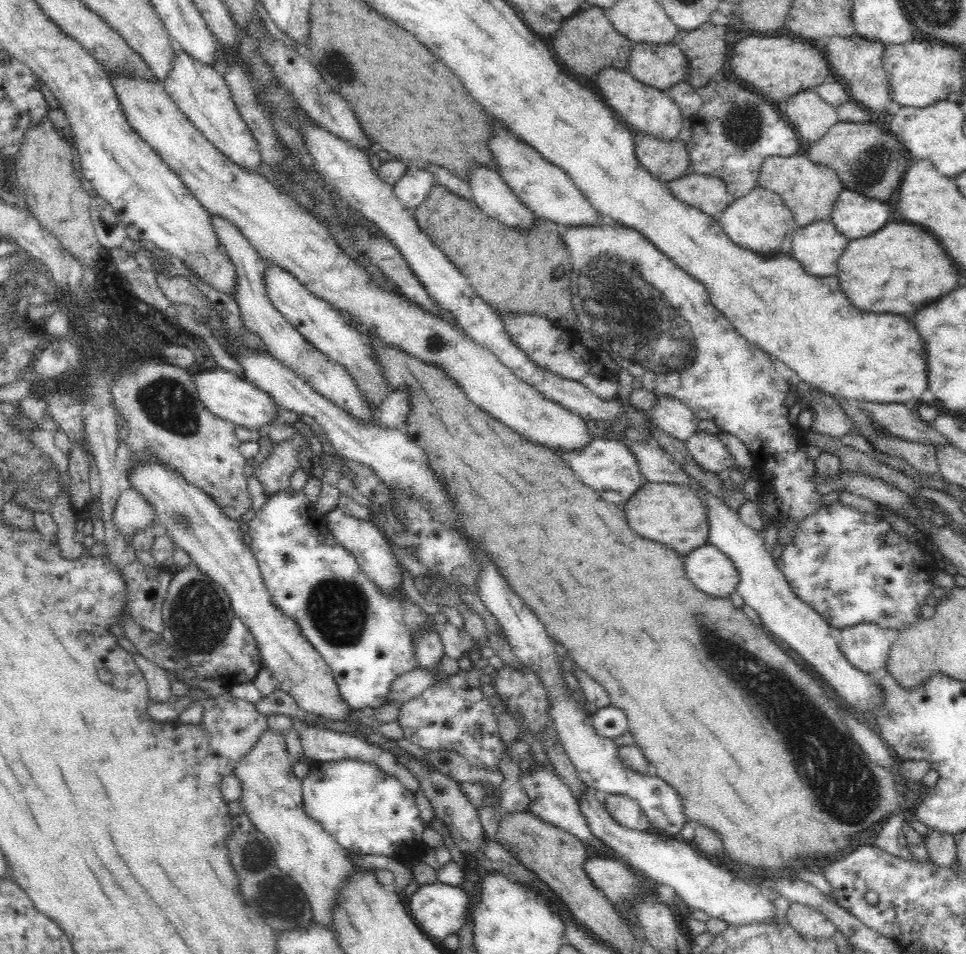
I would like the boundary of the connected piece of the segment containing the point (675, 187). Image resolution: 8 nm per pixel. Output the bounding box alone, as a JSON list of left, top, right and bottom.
[666,173,731,217]

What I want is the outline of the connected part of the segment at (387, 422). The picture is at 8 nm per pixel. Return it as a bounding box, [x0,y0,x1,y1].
[373,388,410,428]

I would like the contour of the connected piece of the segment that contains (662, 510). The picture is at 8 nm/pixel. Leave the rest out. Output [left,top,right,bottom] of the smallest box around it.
[622,482,709,555]

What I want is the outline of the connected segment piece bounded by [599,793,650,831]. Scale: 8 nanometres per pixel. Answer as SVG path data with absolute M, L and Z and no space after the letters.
M600 794L599 800L605 804L609 814L618 824L637 830L645 831L650 825L638 802L625 795Z

